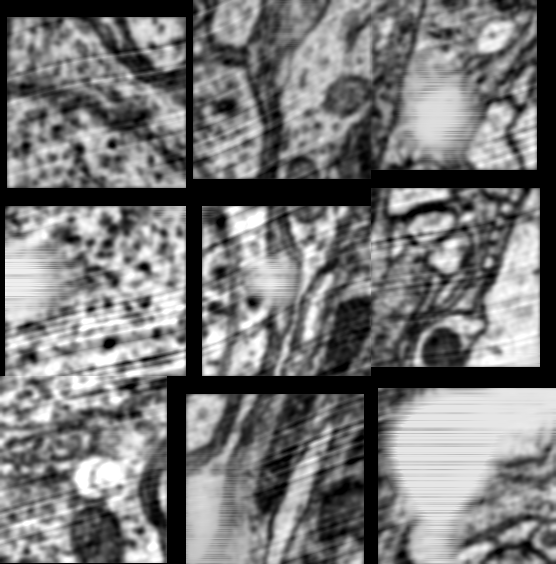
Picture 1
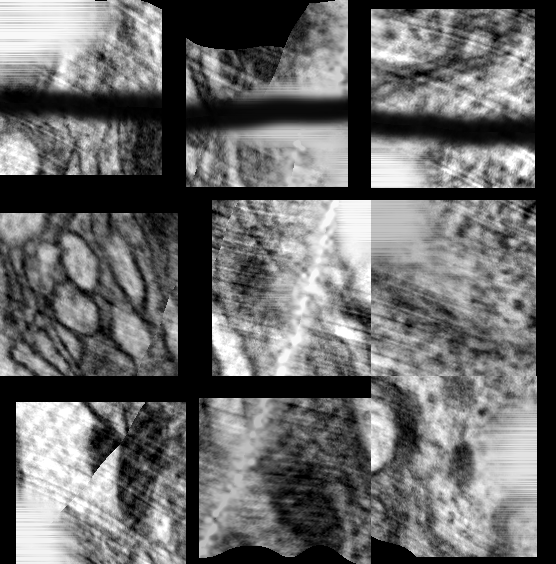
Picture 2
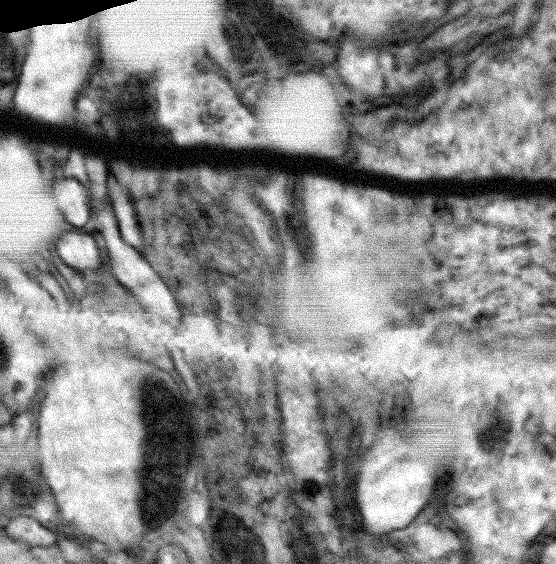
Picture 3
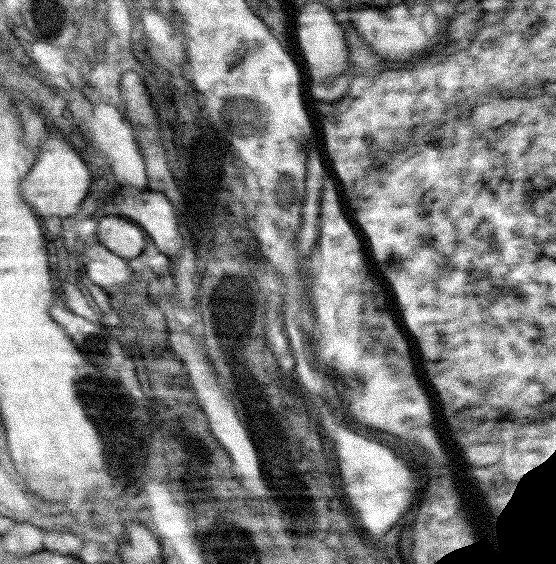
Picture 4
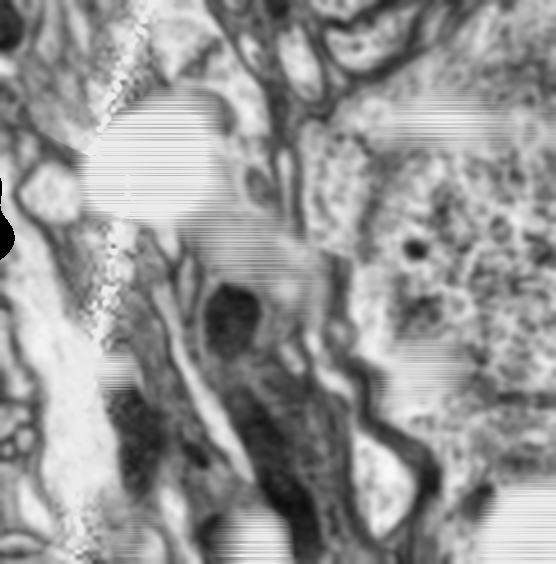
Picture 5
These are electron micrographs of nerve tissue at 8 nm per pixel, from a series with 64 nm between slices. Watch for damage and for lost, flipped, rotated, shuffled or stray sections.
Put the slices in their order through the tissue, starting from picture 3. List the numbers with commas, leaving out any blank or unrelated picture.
3, 2, 5, 4, 1

